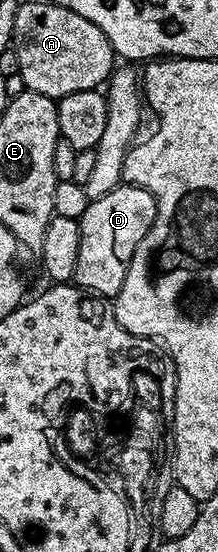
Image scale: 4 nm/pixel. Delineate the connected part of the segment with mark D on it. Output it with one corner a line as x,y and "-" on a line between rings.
119,184
111,193
95,197
89,202
80,218
80,255
76,255
76,271
73,284
78,288
96,293
100,297
117,297
124,287
124,275
140,239
148,235
156,219
156,203
147,189
139,185

